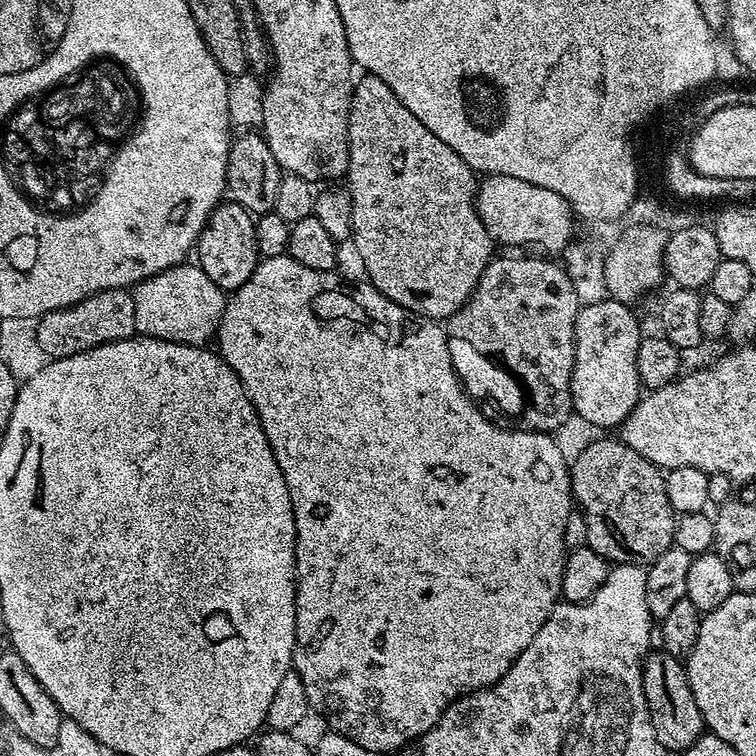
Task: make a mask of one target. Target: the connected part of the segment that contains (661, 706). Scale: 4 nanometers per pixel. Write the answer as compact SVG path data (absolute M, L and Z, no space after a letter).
M663 650L649 651L644 661L644 693L650 710L650 722L654 722L654 734L658 738L661 749L678 754L698 738L705 735L706 725L702 718L702 710L698 710L698 702L694 702L694 690L690 690L688 669L685 661L678 656L671 656Z

